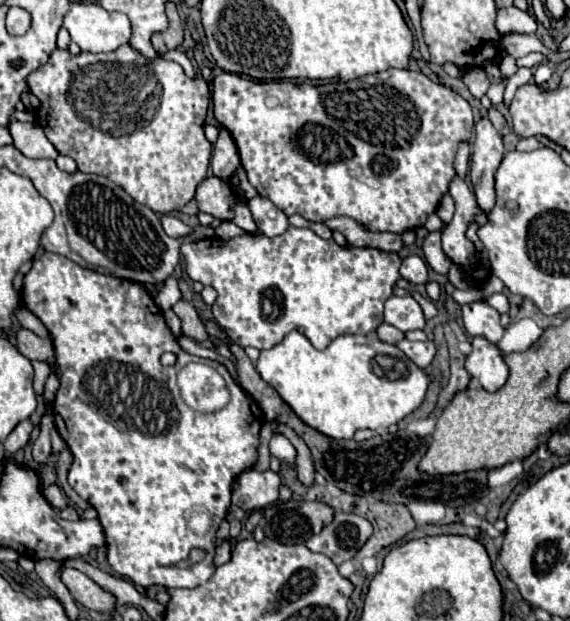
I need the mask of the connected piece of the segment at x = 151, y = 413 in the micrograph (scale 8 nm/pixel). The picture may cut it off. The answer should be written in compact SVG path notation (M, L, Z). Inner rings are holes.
M44 252L24 278L22 298L26 308L44 322L54 340L62 388L56 392L52 412L56 428L74 456L68 484L98 512L98 520L106 536L108 564L114 572L130 578L142 588L196 588L208 582L216 570L216 532L196 536L186 524L186 510L202 506L210 512L212 520L218 520L218 526L222 524L230 508L234 478L246 468L252 468L258 460L258 438L264 412L256 400L252 400L252 396L232 380L224 364L190 356L178 346L154 298L138 282L106 276L82 268L60 254ZM164 352L176 354L178 360L174 366L164 368L160 364L160 356ZM188 362L206 362L224 376L232 394L226 408L214 414L200 414L184 404L176 386L176 374ZM192 548L204 548L206 558L196 564L186 564Z

